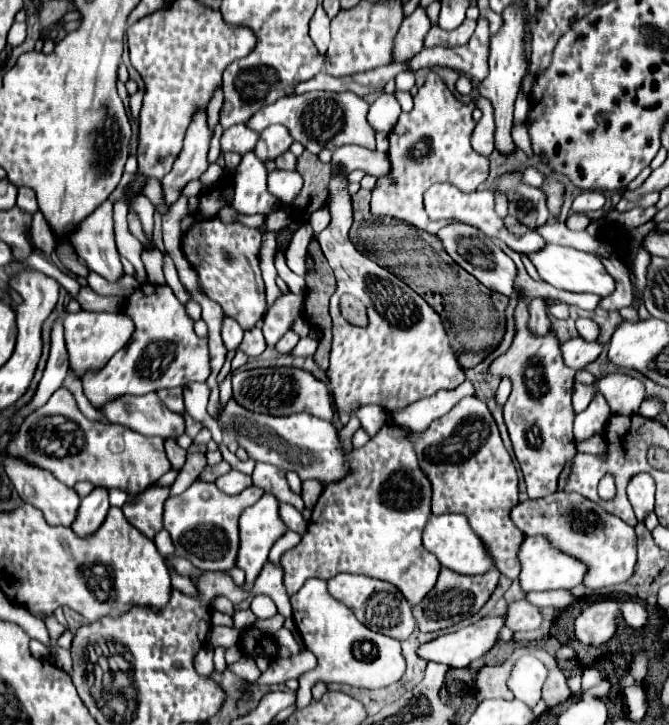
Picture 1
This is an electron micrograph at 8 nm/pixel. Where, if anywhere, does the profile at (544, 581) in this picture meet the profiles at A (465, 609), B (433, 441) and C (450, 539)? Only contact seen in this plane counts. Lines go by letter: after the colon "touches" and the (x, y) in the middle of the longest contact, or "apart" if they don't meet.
A: apart
B: touches (517, 558)
C: apart

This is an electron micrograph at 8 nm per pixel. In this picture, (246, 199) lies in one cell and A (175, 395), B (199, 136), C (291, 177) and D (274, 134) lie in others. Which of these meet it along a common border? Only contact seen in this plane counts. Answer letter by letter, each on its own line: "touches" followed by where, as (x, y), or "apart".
A: apart
B: apart
C: touches (270, 191)
D: touches (257, 156)

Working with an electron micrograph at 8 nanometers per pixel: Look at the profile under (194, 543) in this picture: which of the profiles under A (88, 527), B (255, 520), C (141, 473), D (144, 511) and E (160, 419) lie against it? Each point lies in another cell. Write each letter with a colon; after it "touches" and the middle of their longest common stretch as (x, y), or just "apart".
A: apart
B: touches (238, 526)
C: apart
D: touches (162, 512)
E: apart

